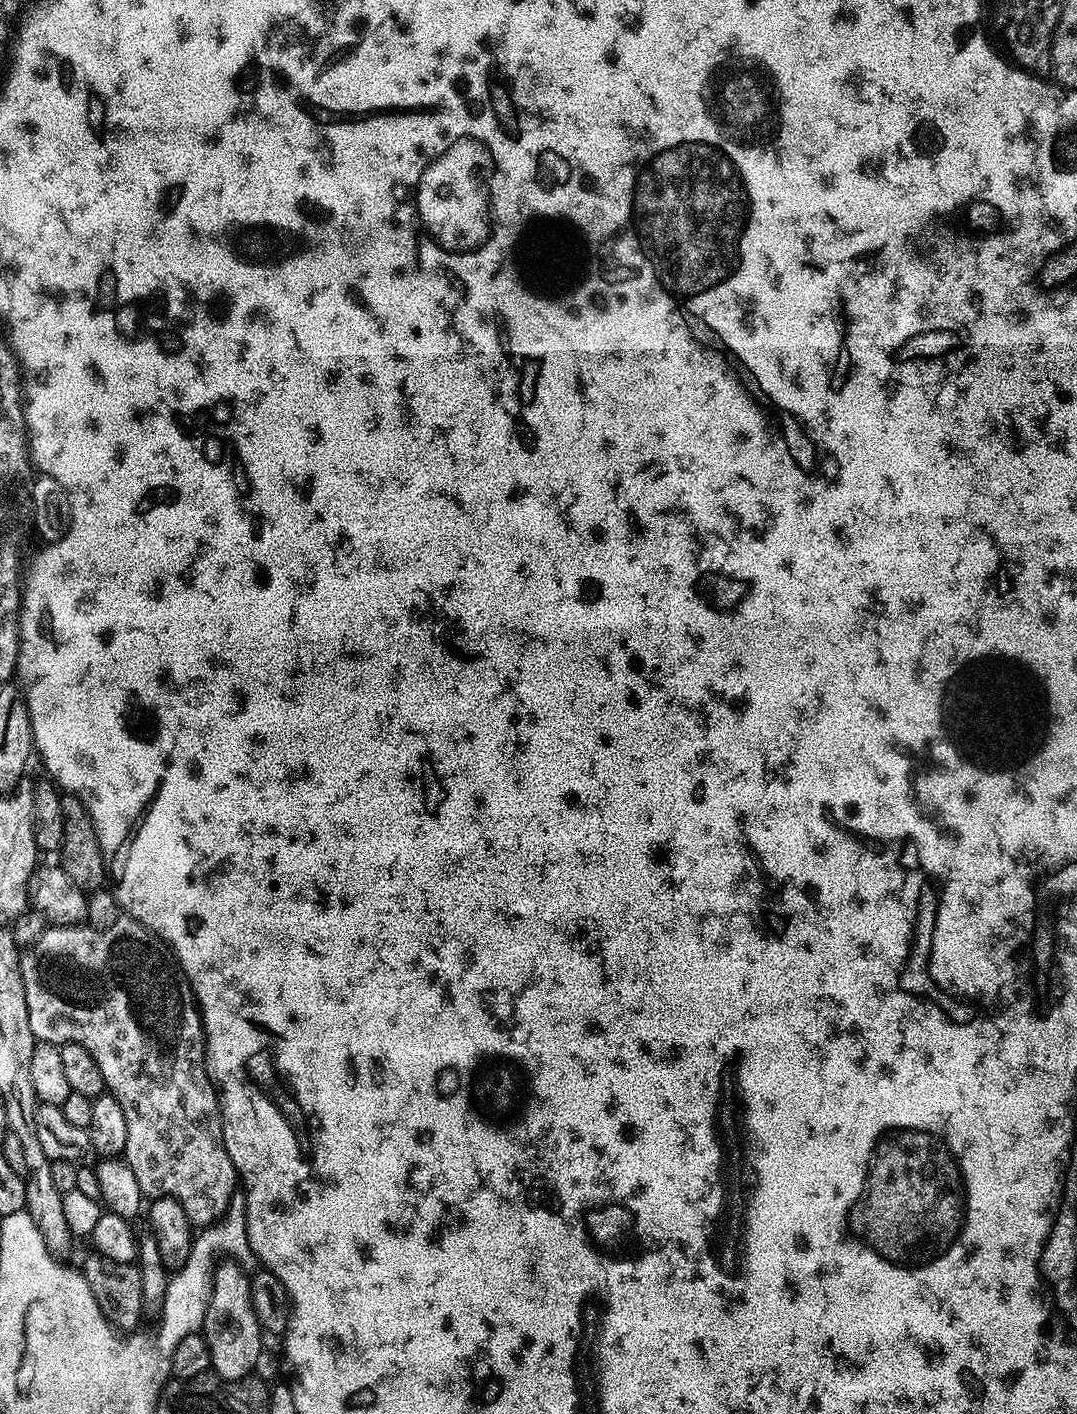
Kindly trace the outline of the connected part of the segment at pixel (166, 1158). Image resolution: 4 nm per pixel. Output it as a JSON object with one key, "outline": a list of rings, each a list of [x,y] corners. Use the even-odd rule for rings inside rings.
{"outline":[[[124,914],[110,930],[98,930],[87,926],[48,926],[42,938],[38,938],[20,957],[20,973],[24,979],[26,990],[26,1006],[30,1014],[30,1030],[37,1041],[49,1040],[51,1044],[77,1044],[86,1046],[90,1054],[94,1054],[94,1062],[98,1062],[98,1070],[102,1070],[105,1089],[122,1106],[122,1114],[126,1118],[126,1146],[122,1156],[127,1160],[130,1170],[134,1170],[134,1178],[138,1178],[138,1186],[145,1197],[159,1198],[169,1196],[177,1200],[186,1210],[188,1221],[193,1226],[211,1226],[223,1221],[238,1192],[238,1171],[224,1145],[224,1122],[220,1115],[220,1097],[214,1087],[206,1067],[206,1049],[204,1046],[204,1022],[200,1018],[200,1010],[196,997],[192,995],[192,987],[183,972],[180,971],[176,957],[166,951],[165,945],[146,926],[142,926],[131,916]]]}

